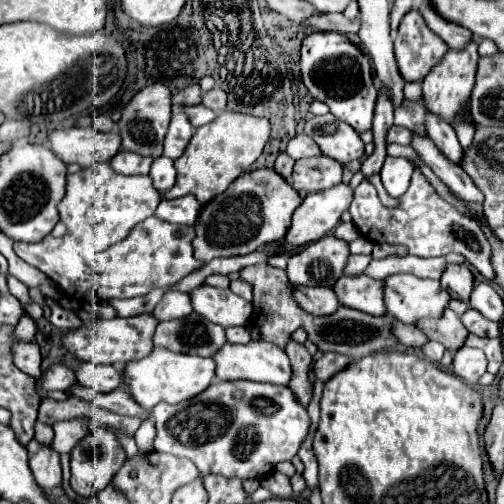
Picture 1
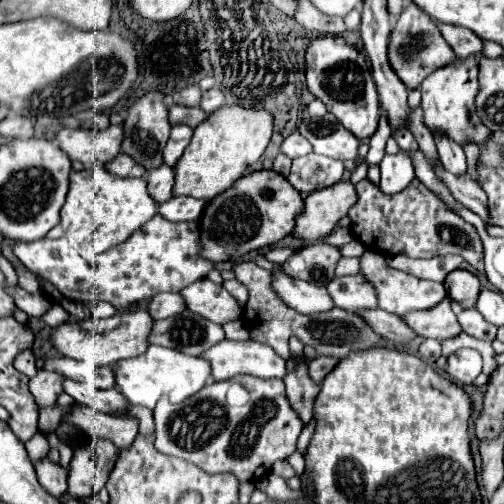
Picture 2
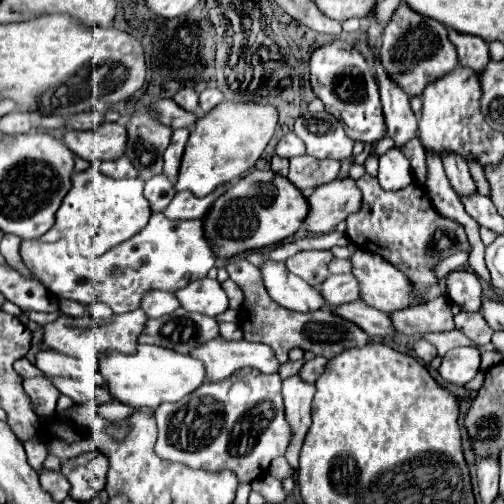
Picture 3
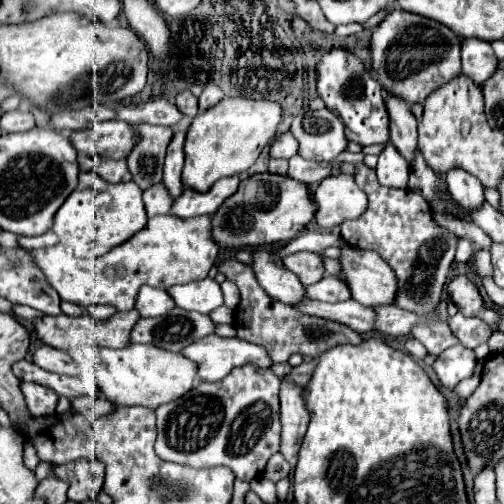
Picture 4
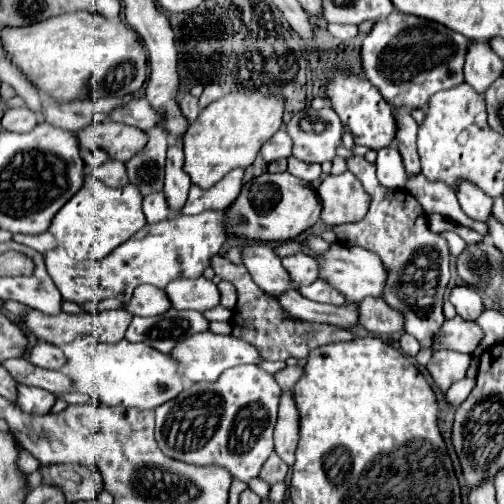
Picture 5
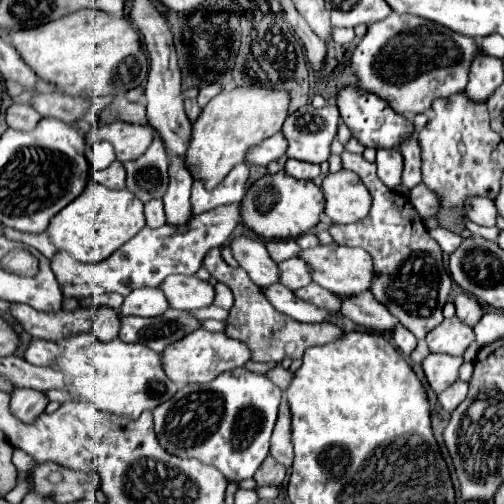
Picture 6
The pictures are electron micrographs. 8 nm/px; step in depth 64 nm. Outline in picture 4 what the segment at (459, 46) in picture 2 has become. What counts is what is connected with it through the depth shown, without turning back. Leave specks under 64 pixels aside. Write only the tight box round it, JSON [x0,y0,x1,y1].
[462,38,498,86]

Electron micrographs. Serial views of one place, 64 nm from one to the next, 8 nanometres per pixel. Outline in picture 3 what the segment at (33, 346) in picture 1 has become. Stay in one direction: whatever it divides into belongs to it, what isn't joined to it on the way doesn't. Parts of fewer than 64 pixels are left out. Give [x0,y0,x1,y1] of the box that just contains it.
[14,358,46,378]

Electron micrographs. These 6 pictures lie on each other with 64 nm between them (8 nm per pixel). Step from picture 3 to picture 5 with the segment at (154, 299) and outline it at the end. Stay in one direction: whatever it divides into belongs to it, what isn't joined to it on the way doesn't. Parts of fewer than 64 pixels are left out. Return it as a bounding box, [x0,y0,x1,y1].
[124,284,172,316]

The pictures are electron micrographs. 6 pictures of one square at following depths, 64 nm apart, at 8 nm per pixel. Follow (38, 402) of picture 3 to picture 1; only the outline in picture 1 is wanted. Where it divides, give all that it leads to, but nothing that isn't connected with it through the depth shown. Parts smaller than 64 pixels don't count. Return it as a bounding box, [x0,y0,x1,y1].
[36,364,76,400]

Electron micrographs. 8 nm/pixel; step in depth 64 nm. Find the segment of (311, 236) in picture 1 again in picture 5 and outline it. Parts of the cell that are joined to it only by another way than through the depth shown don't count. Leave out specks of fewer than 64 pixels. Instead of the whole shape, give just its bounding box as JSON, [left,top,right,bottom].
[318,170,370,226]

